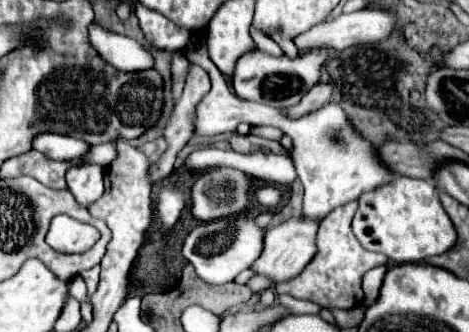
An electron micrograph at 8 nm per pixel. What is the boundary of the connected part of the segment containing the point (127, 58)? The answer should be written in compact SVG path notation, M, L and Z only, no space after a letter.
M94 23L88 27L88 31L90 31L92 47L96 47L96 51L104 55L104 59L108 59L108 63L114 65L116 69L140 71L154 65L154 57L138 41L126 35L106 31Z

